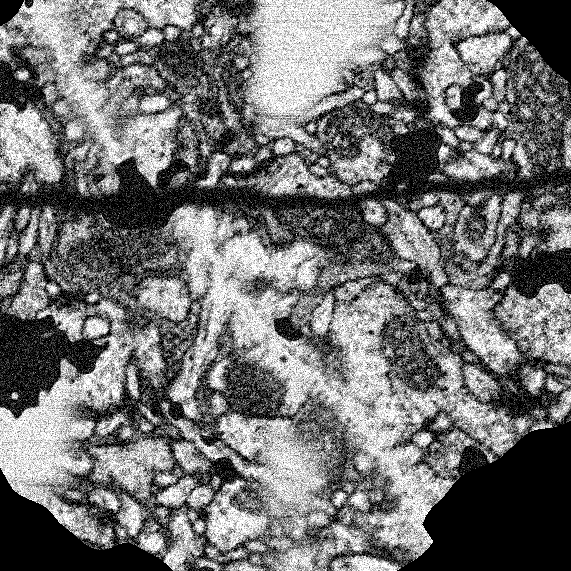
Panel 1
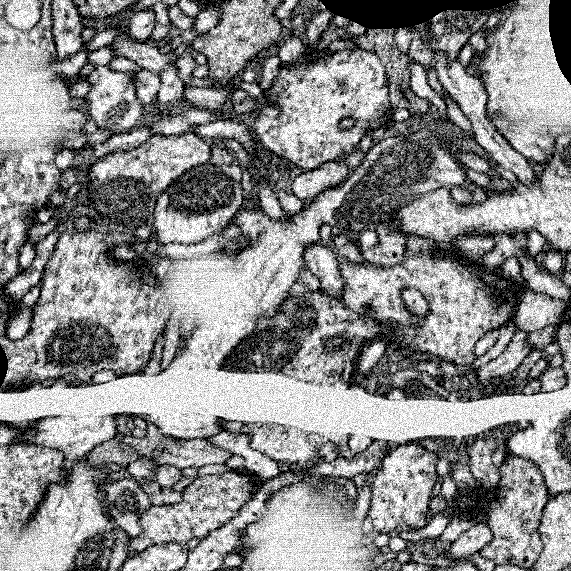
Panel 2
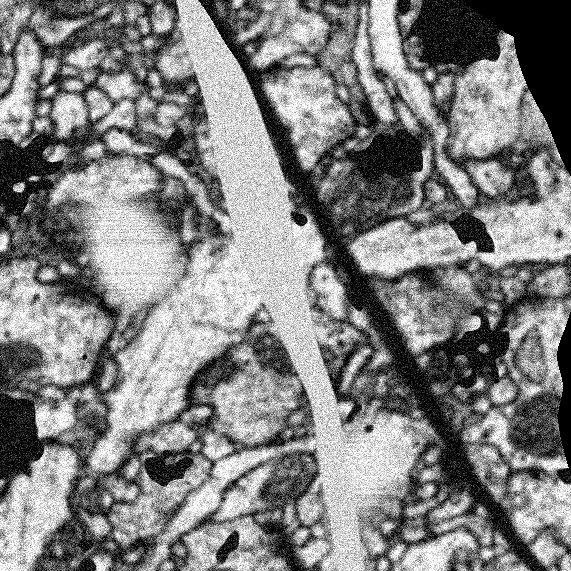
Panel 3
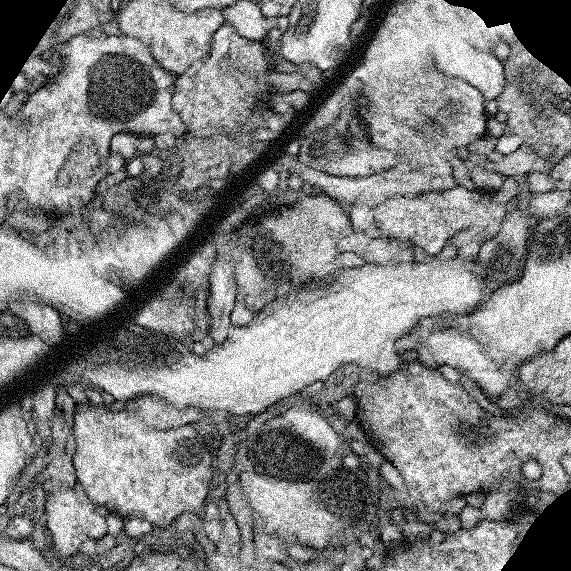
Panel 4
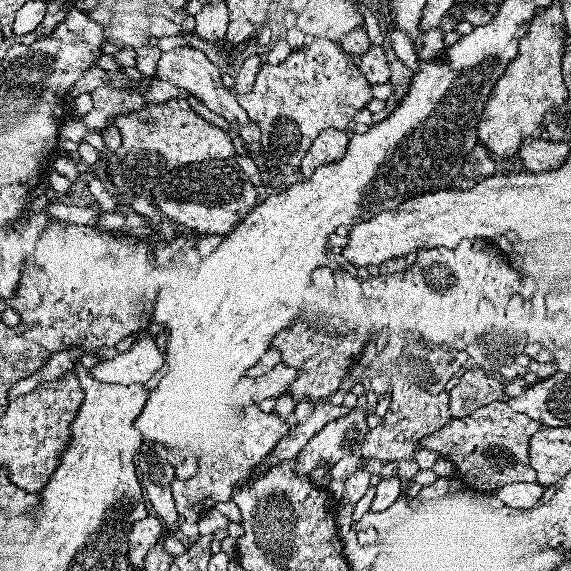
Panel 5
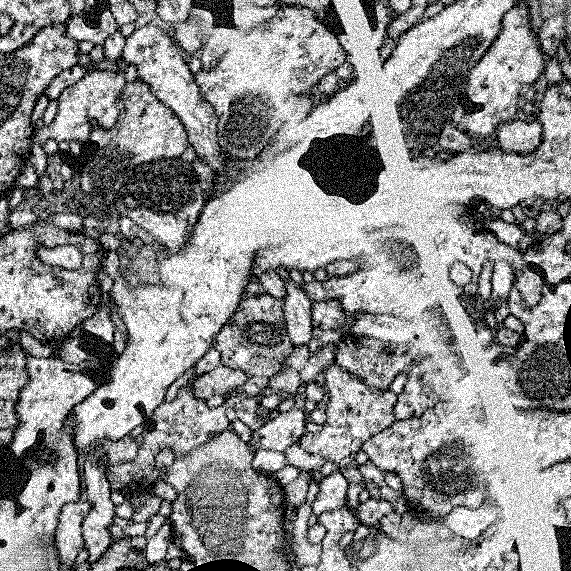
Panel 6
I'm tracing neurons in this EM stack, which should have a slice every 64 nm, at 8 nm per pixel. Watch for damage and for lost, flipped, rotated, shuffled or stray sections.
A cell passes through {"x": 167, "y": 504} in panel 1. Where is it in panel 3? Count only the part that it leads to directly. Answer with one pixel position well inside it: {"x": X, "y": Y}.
{"x": 123, "y": 116}

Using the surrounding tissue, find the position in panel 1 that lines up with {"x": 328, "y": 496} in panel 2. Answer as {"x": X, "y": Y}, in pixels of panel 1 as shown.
{"x": 343, "y": 131}

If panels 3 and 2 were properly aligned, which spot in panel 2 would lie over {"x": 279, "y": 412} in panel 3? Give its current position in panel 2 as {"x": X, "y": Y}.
{"x": 318, "y": 437}

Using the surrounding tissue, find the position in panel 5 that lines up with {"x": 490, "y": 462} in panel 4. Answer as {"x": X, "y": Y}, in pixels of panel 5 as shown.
{"x": 45, "y": 297}

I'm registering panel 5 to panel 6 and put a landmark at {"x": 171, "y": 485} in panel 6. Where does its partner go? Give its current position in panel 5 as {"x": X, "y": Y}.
{"x": 232, "y": 505}

